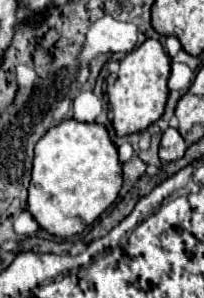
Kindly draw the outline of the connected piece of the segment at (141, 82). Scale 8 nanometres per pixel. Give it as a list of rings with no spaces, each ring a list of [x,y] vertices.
[[[147,39],[143,45],[139,45],[121,59],[121,69],[117,73],[117,79],[107,87],[113,111],[113,127],[117,135],[141,133],[161,117],[169,97],[169,87],[167,87],[169,75],[171,75],[171,57],[163,49],[163,45],[155,39]]]

